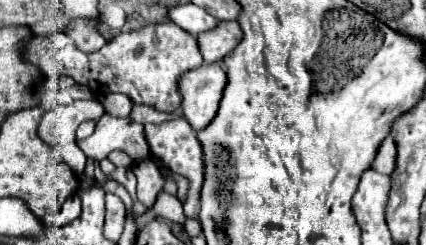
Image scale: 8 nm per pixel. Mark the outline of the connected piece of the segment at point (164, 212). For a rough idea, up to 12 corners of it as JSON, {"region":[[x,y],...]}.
{"region":[[158,194],[158,218],[184,226],[184,210],[172,194]]}

